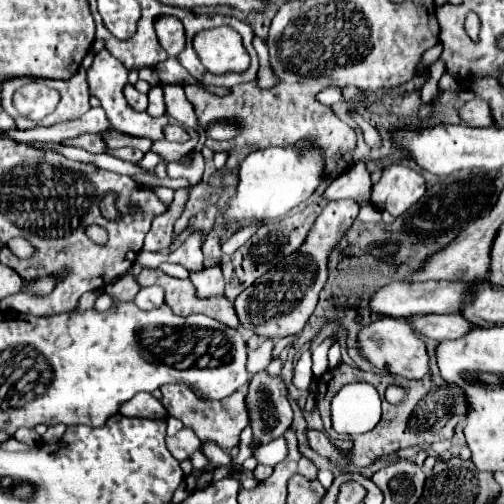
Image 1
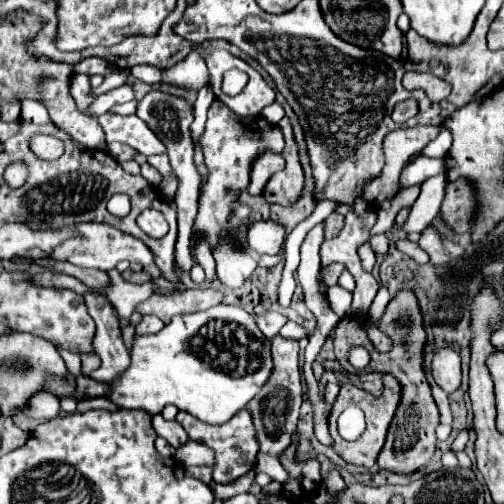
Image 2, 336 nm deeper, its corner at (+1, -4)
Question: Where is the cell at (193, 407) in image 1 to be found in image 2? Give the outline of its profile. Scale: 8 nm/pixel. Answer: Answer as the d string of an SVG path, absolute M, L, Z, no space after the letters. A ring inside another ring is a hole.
M179 411L177 421L183 425L183 429L189 433L189 437L193 441L199 441L215 451L217 465L213 471L213 481L231 483L255 467L257 453L259 453L259 441L257 441L257 431L255 431L249 411L239 411L239 415L235 415L235 419L231 419L229 423L223 423L223 425L203 423L203 421L195 419L193 415L187 415L187 411Z

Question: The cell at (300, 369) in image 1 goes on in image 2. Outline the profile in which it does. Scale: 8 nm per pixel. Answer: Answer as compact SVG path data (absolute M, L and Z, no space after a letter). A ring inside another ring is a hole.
M333 285L327 289L327 297L329 297L331 309L339 317L347 317L351 313L351 291L343 289L341 285Z

